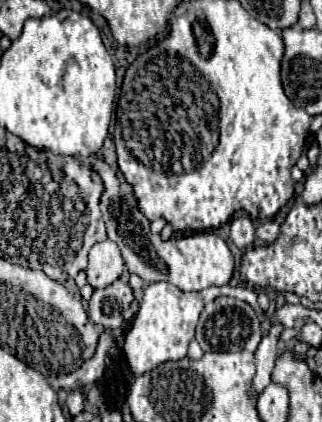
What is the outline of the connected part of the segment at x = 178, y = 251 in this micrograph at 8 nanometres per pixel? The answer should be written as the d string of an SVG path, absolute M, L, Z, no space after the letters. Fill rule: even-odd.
M105 159L85 161L103 183L101 195L101 215L107 227L107 235L121 249L125 265L131 273L139 275L143 281L167 281L181 291L201 291L211 285L227 285L233 275L233 255L227 243L215 233L193 233L171 237L167 241L161 235L153 235L149 227L149 219L137 209L137 199L133 197L133 187L125 181L125 177L117 177L115 169L109 167Z

